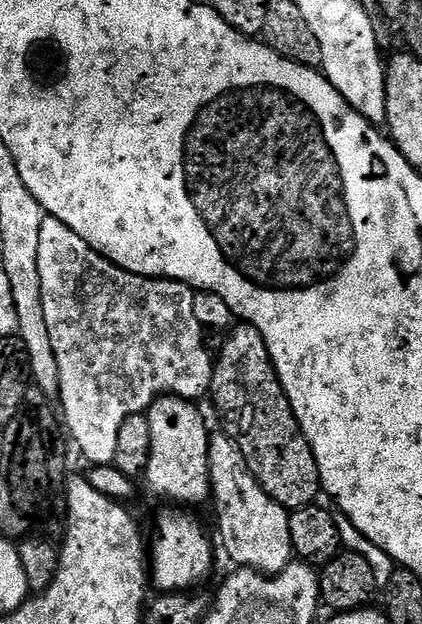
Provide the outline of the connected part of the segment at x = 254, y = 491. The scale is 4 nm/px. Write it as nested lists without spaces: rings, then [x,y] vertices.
[[[213,433],[208,440],[208,467],[210,468],[211,501],[216,501],[216,514],[220,517],[220,542],[228,558],[240,568],[259,570],[269,576],[280,574],[294,561],[290,540],[289,511],[278,504],[258,484],[246,456],[229,434]]]

